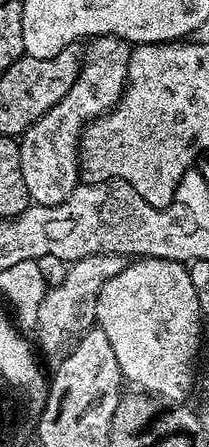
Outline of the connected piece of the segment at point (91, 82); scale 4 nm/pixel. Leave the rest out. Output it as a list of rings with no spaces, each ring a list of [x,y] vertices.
[[[94,36],[84,45],[81,73],[75,78],[75,84],[67,90],[65,97],[47,114],[43,114],[29,125],[29,129],[20,137],[21,165],[23,182],[27,182],[27,194],[30,201],[43,206],[55,206],[73,193],[79,183],[79,145],[83,129],[91,120],[105,115],[111,108],[116,108],[129,82],[129,54],[131,45],[118,36]]]

